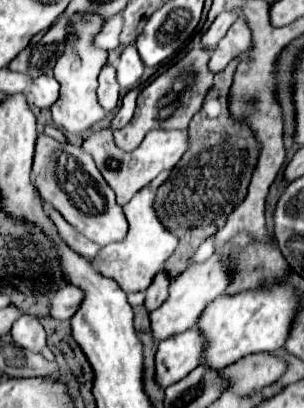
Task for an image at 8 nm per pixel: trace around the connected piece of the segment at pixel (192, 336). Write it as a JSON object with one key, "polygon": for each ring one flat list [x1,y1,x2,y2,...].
{"polygon":[[189,329,177,337,161,341,155,353,155,381,161,387,177,383,201,363,203,349,205,339,197,329]]}

